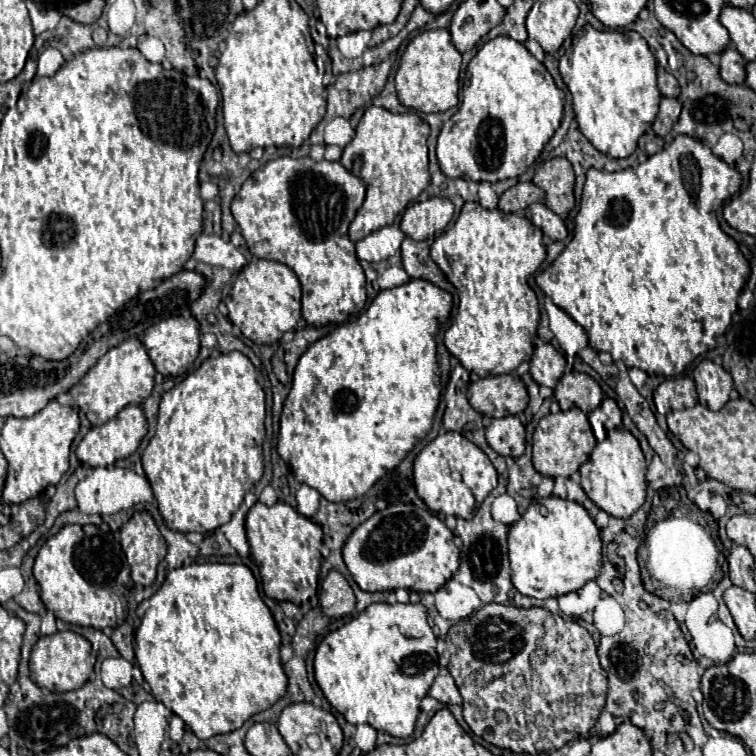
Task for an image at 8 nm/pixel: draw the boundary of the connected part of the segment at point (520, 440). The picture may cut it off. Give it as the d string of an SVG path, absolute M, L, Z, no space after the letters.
M518 416L492 418L490 426L486 428L486 440L500 456L522 456L526 450L524 436L524 426L518 420Z

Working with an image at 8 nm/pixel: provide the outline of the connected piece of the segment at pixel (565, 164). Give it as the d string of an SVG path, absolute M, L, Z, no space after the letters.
M552 158L540 164L534 184L546 192L544 204L558 216L566 216L574 208L574 170L566 158Z

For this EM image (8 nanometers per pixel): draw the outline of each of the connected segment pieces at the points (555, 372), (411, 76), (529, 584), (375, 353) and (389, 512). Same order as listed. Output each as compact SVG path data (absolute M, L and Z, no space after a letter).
M540 342L534 348L532 360L530 360L530 374L540 386L554 388L560 376L564 374L564 366L566 366L564 356L552 344Z
M430 30L418 34L402 54L396 72L396 92L406 108L418 112L444 112L458 104L458 74L462 54L450 42L448 30Z
M550 496L546 500L538 500L530 504L522 518L510 526L508 532L508 550L510 550L510 570L512 570L512 584L514 588L532 598L558 598L562 594L580 590L586 582L594 580L602 568L602 540L600 530L590 518L588 510L582 504L572 500L562 500L558 496Z
M408 280L402 286L382 290L374 298L370 308L366 312L362 312L356 320L336 326L330 334L326 334L324 338L320 338L308 346L308 350L300 356L298 366L292 376L292 390L284 402L284 410L280 416L278 446L276 446L278 454L290 466L290 470L294 472L294 478L300 484L308 484L310 488L316 488L330 502L348 502L348 500L360 498L374 486L376 480L380 480L380 476L394 470L406 458L406 454L416 446L416 442L420 442L430 432L432 420L434 420L434 414L436 414L436 408L440 402L440 392L442 392L438 360L436 360L436 332L438 332L438 322L446 322L448 316L451 315L451 310L452 294L434 286L428 280Z
M404 502L390 504L384 510L372 514L364 524L360 524L344 542L342 556L352 578L366 592L382 592L398 588L408 588L414 592L436 592L452 578L452 574L458 570L460 564L460 550L454 544L454 534L444 524L444 520L438 518L434 512L430 512L426 506L414 506Z

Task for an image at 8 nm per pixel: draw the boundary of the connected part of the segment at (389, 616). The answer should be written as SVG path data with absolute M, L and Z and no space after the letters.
M370 604L362 614L358 614L356 618L352 618L350 622L346 622L342 628L330 632L318 646L316 650L316 658L314 658L314 676L318 686L322 688L324 696L330 700L330 704L350 722L350 724L372 724L378 732L388 732L392 736L398 738L410 738L420 714L420 700L428 694L434 678L438 676L438 654L436 654L436 636L426 620L426 608L422 604Z

